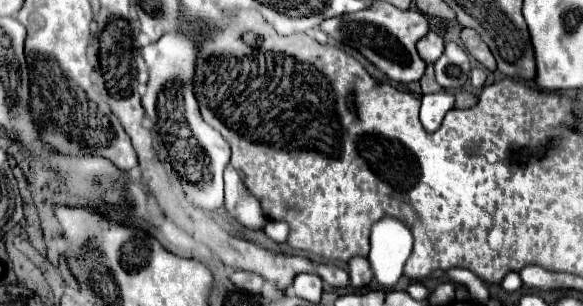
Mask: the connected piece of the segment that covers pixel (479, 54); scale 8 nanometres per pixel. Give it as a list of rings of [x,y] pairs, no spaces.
[[[463,28],[460,33],[460,39],[463,43],[465,50],[476,59],[480,61],[484,67],[488,67],[490,71],[496,69],[496,59],[490,53],[490,49],[486,47],[486,43],[478,37],[476,31],[470,28]]]

